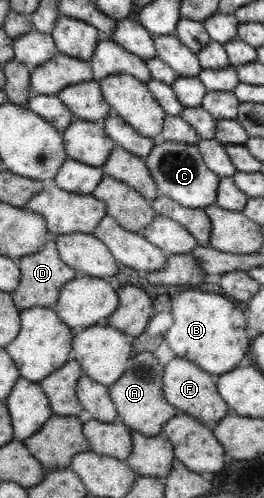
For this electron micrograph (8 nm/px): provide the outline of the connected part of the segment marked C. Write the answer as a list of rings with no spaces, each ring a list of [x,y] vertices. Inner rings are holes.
[[[156,140],[151,151],[147,154],[145,162],[146,169],[150,172],[151,178],[156,185],[157,196],[170,197],[186,208],[204,208],[215,203],[220,177],[207,169],[196,145]]]

